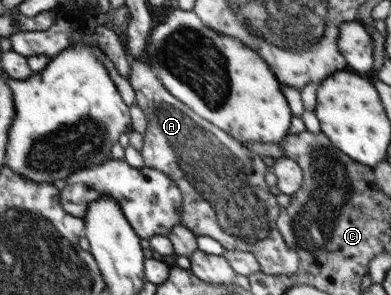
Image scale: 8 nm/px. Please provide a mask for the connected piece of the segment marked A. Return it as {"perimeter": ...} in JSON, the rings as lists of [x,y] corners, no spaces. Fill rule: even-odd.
{"perimeter":[[[133,58],[129,63],[131,73],[129,81],[135,90],[135,104],[146,115],[147,127],[143,133],[144,144],[141,155],[145,166],[155,168],[170,177],[183,196],[180,224],[191,230],[196,236],[209,236],[218,241],[225,249],[251,252],[259,262],[264,274],[297,274],[301,262],[298,253],[292,250],[278,230],[277,220],[281,207],[276,196],[270,193],[266,178],[269,168],[260,153],[252,152],[240,141],[222,132],[210,121],[203,120],[188,108],[186,104],[170,94],[161,80],[152,73],[151,66],[142,59]]]}

